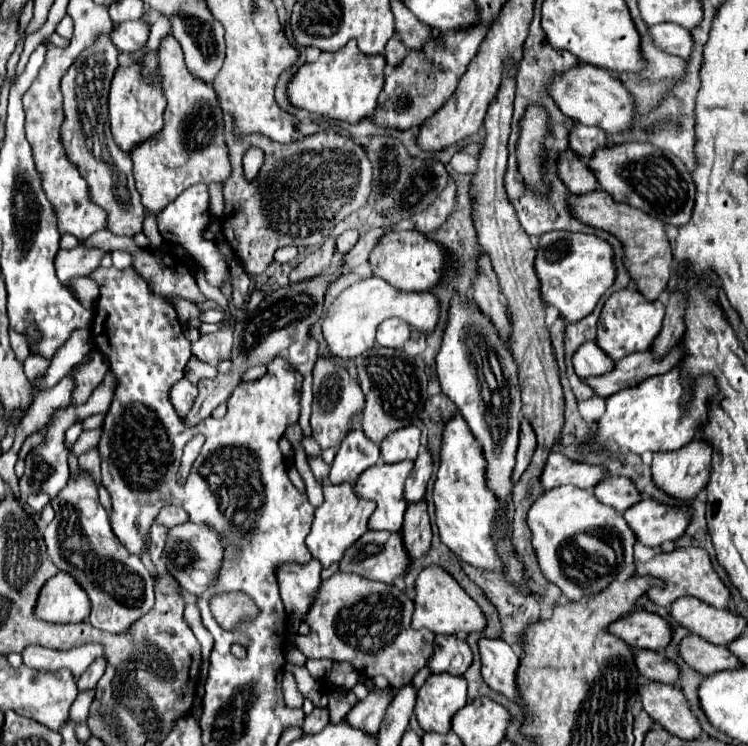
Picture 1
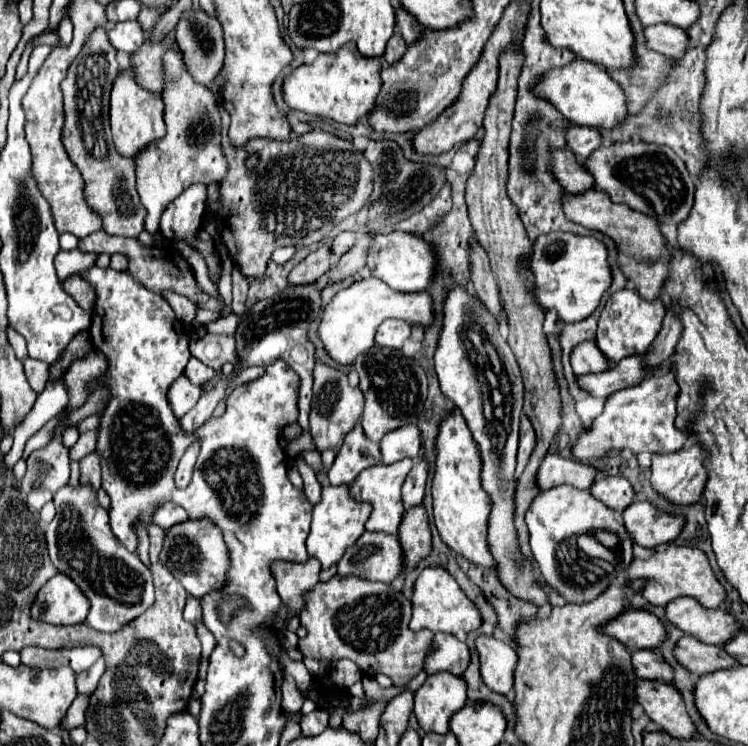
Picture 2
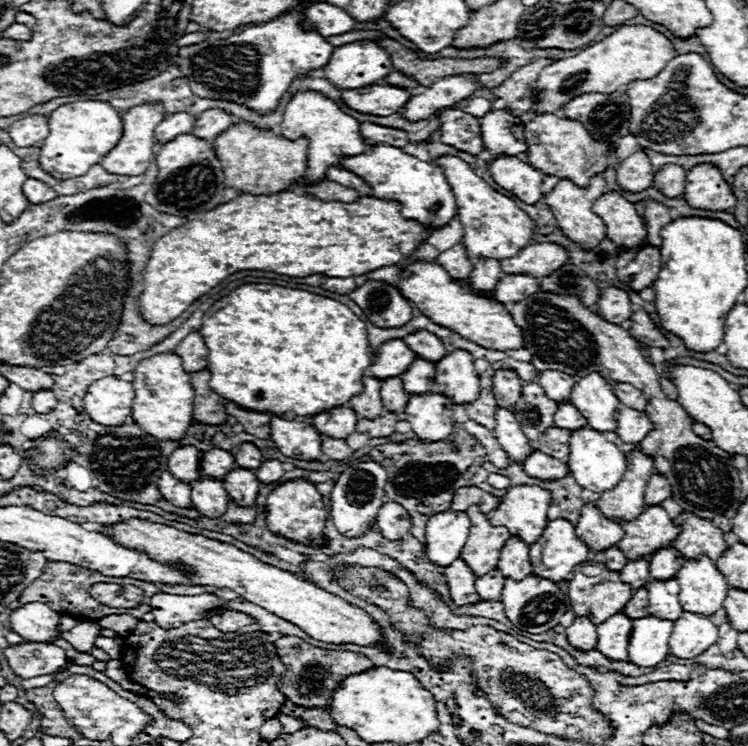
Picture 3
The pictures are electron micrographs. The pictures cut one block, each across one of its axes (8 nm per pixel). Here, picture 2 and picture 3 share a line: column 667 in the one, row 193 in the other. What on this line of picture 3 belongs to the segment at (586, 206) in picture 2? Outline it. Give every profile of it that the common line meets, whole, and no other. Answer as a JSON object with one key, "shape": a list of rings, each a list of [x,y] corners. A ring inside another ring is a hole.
{"shape":[[[250,124],[230,126],[226,132],[212,140],[218,160],[222,160],[222,170],[226,172],[224,188],[236,188],[246,194],[278,194],[290,190],[298,176],[306,170],[306,148],[308,140],[286,140],[272,132],[256,130]]]}

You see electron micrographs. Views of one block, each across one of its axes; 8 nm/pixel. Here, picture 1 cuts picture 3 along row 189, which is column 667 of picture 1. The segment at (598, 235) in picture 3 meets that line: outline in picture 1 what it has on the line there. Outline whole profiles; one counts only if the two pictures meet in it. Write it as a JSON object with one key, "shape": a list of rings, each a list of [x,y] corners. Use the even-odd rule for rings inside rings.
{"shape":[[[676,548],[674,552],[668,554],[658,554],[646,564],[636,566],[636,574],[646,574],[646,576],[656,576],[666,582],[666,588],[650,588],[648,596],[654,604],[660,606],[670,606],[674,600],[680,596],[696,596],[716,608],[728,608],[730,604],[730,590],[726,584],[722,584],[718,572],[712,566],[712,560],[704,548]]]}

